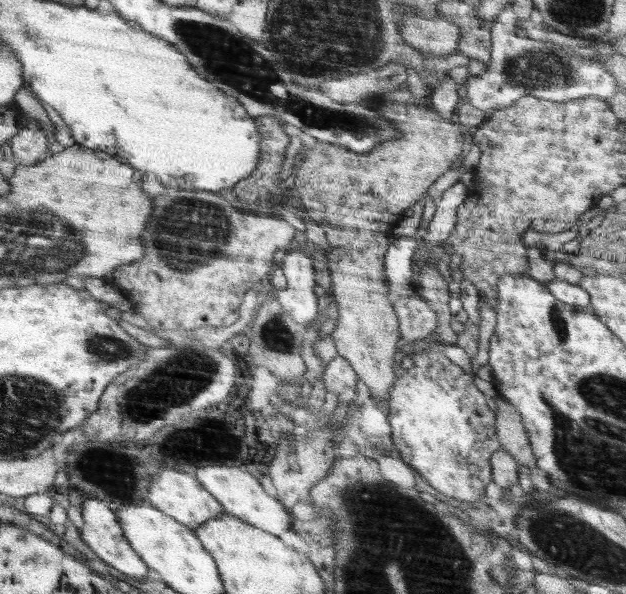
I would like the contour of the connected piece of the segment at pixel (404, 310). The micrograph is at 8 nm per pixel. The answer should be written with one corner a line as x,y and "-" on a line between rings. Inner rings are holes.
401,297
395,301
399,311
399,323
405,342
423,340
437,331
437,313
425,300
417,297

